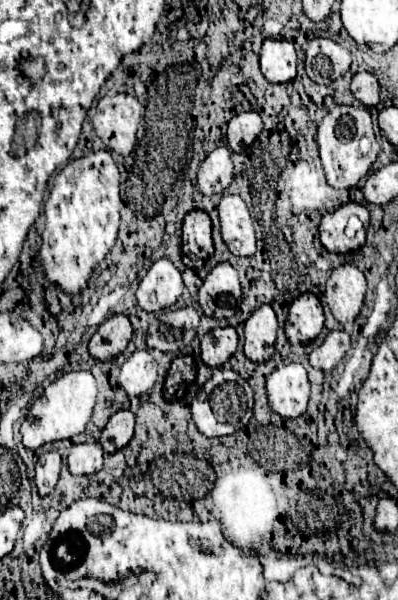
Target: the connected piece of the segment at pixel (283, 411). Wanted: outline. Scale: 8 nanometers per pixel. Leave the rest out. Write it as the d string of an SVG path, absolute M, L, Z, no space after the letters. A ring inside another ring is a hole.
M286 364L276 368L266 380L270 408L282 418L298 418L310 400L308 374L302 364Z

